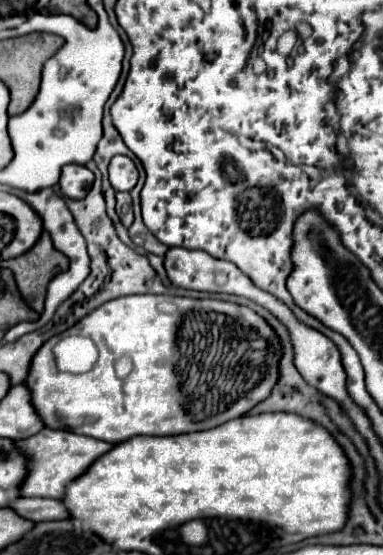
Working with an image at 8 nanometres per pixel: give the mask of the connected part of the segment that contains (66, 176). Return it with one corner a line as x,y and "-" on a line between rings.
66,164
62,168
62,176
60,176
60,188
68,198
80,200
82,196
86,196
92,188
94,182
94,174
86,168
86,166
78,166
78,164

